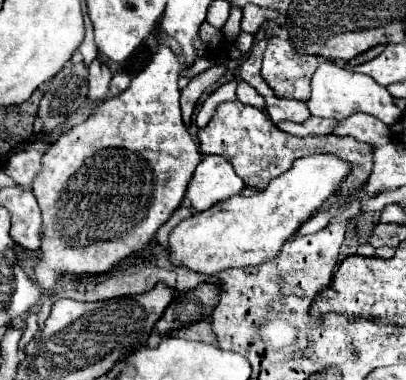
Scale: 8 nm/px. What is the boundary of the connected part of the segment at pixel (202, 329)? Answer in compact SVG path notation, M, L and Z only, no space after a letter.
M201 320L193 326L181 328L181 330L177 330L175 336L185 338L185 340L199 340L199 342L207 342L207 344L217 344L217 336L213 334L209 320Z

